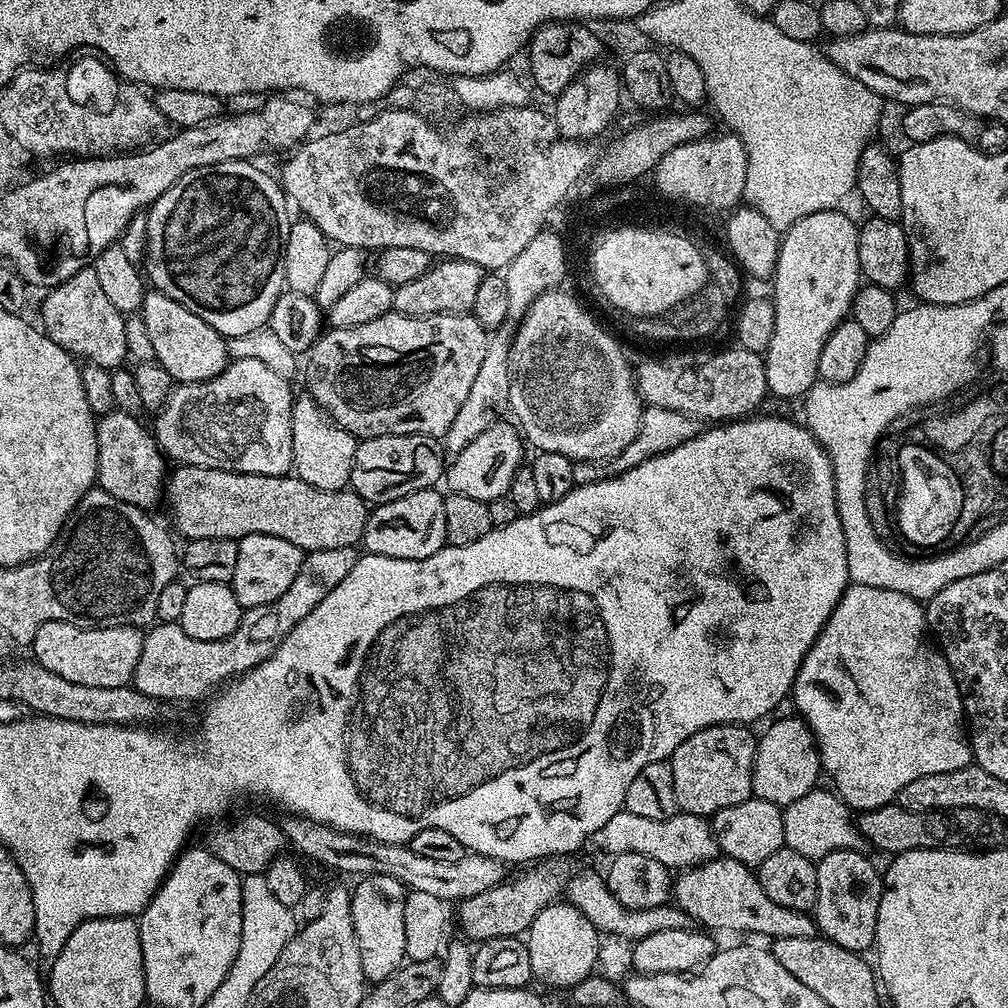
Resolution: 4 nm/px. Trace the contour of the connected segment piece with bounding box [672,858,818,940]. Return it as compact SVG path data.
M715 858L696 867L683 869L675 877L672 896L676 907L683 910L697 925L717 933L753 932L756 936L768 936L767 938L777 940L810 938L818 932L816 921L809 913L778 906L778 902L773 902L766 895L766 890L762 890L755 871L737 860Z

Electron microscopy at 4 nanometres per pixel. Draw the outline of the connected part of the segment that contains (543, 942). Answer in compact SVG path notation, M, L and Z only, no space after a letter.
M547 904L538 914L538 918L534 918L526 933L533 977L552 988L573 988L578 982L593 975L600 937L601 933L597 932L595 926L572 904Z

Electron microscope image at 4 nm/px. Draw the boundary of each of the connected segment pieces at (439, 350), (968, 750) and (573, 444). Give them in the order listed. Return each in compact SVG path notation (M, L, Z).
M395 310L353 328L325 331L312 347L308 360L307 391L328 417L360 440L390 434L418 434L444 438L486 355L489 329L466 312L447 312L433 316L407 316Z
M849 583L848 589L844 591L838 602L838 606L834 606L830 618L818 634L814 646L810 646L810 650L798 670L796 680L792 683L791 703L796 703L797 710L795 709L795 711L798 713L799 719L808 725L812 737L816 740L816 748L820 752L823 771L826 776L832 779L833 785L831 784L831 787L835 789L840 799L848 805L849 809L881 808L893 803L896 795L902 790L902 786L914 782L914 778L926 778L926 774L946 774L954 770L962 770L973 763L972 745L966 731L960 691L950 666L944 660L944 653L937 650L930 643L930 636L926 631L924 609L925 605L921 601L910 598L906 594L898 594L898 590L882 590L878 586L862 586L861 584Z
M562 291L542 293L517 326L510 354L508 407L511 415L516 415L523 439L531 447L533 444L533 449L562 454L574 462L614 458L640 433L642 401L636 391L634 368L628 365L619 342L570 293Z

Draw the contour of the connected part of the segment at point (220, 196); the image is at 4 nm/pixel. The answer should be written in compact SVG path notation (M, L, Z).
M231 160L230 162L218 162L214 166L202 166L182 174L170 190L166 190L147 209L148 218L148 249L144 252L143 271L146 280L155 291L166 294L166 298L174 298L190 314L198 314L202 322L206 322L214 330L218 330L221 336L227 338L238 334L250 334L254 330L265 327L274 310L274 302L278 302L281 292L285 291L284 282L284 251L286 250L286 238L290 234L292 220L288 216L289 201L286 199L284 190L280 186L279 179L260 168L255 168L252 160Z

